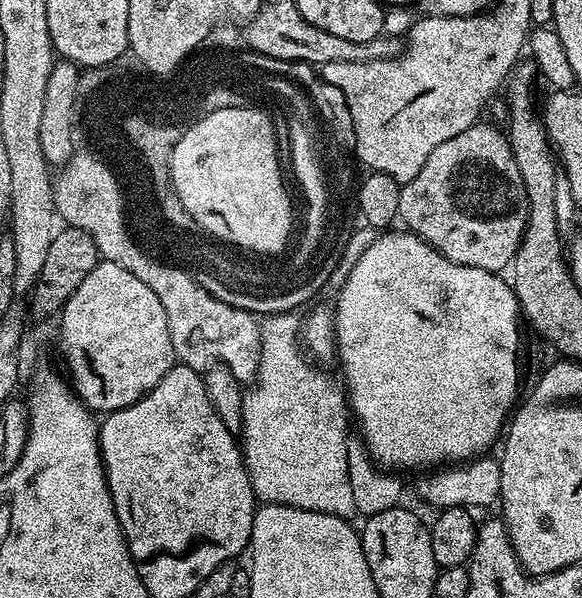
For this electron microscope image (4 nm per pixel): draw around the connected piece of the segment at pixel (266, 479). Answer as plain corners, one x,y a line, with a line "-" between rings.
275,314
260,323
261,355
257,376
241,399
239,445
245,455
245,467
251,480
253,497
260,501
262,498
265,501
262,503
283,506
290,510
303,508
333,514
336,518
352,519
357,510
348,475
347,450
351,439
348,430
349,426
351,430
351,422
347,417
346,395
339,386
337,391
336,384
323,371
316,370
321,368
307,357
299,341
302,319
293,314

